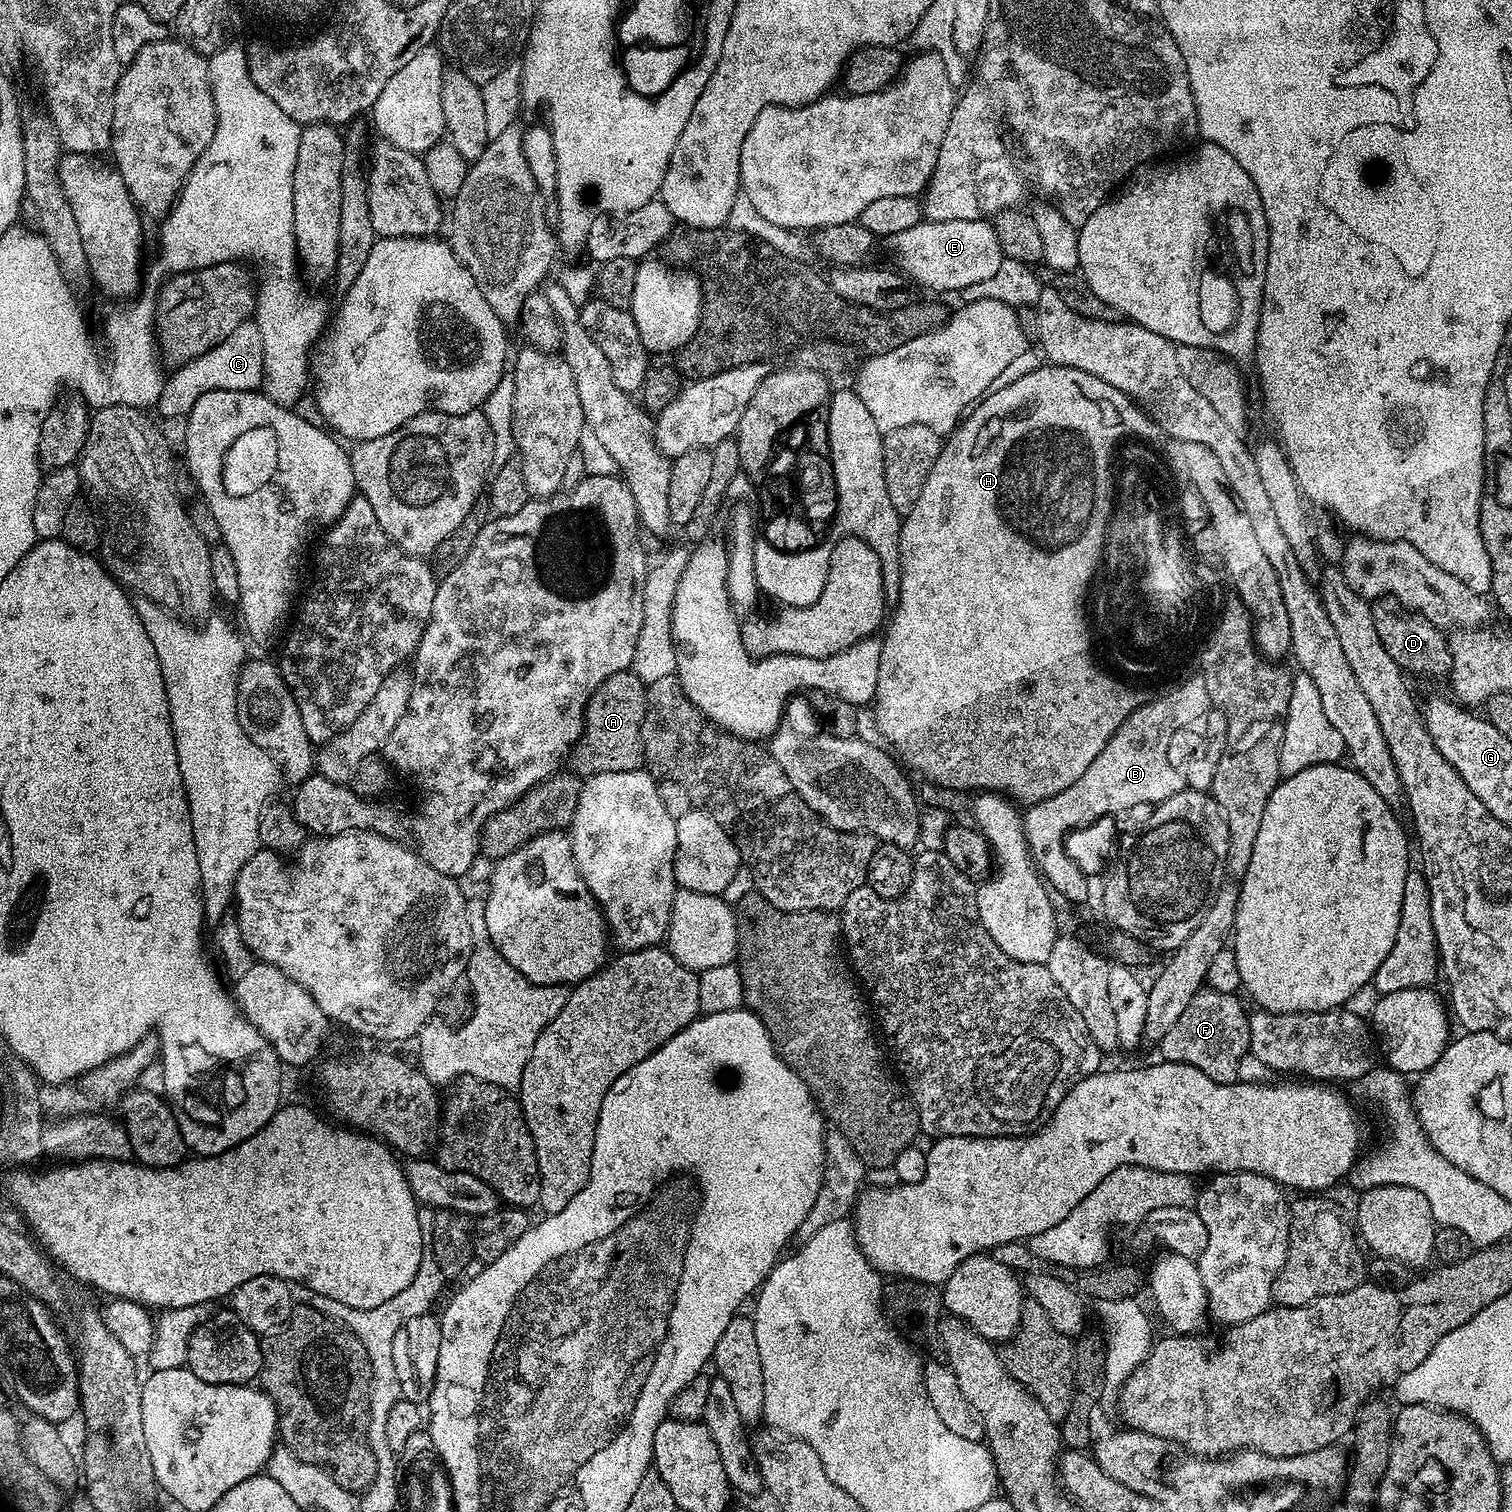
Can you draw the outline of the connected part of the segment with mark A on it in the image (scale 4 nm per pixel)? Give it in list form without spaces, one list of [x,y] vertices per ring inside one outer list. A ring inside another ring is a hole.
[[[619,672],[594,692],[584,715],[584,733],[570,753],[570,768],[577,776],[587,778],[611,772],[635,772],[644,759],[640,745],[642,722],[646,714],[647,687],[632,672]]]

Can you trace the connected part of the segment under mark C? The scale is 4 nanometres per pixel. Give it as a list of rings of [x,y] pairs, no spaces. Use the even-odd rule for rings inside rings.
[[[254,320],[243,323],[218,346],[186,364],[179,365],[173,372],[173,376],[171,373],[171,376],[165,379],[156,405],[156,411],[164,418],[187,417],[197,399],[212,390],[257,391],[263,385],[264,379],[262,332]]]

